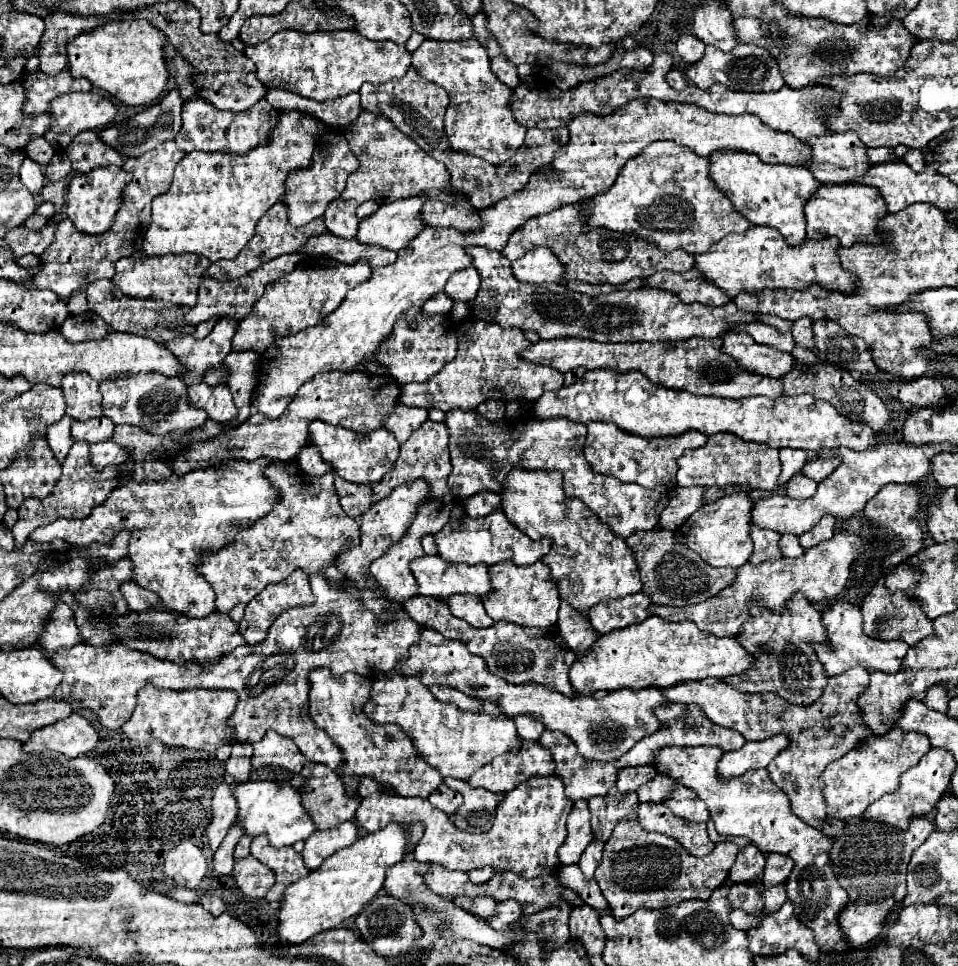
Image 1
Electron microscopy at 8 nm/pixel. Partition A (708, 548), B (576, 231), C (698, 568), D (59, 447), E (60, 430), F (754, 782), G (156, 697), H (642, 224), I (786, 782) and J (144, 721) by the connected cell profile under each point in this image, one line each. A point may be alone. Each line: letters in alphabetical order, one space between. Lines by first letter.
A
B
C
D E
F
G J
H
I

